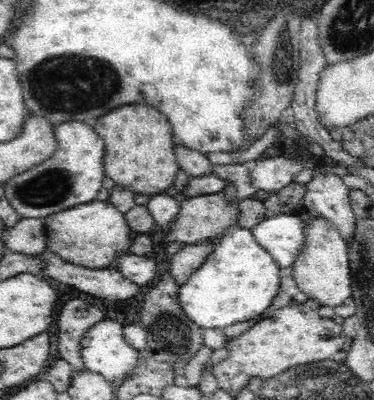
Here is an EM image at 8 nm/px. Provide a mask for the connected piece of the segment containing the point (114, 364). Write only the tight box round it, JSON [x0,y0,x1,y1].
[80,318,139,380]

